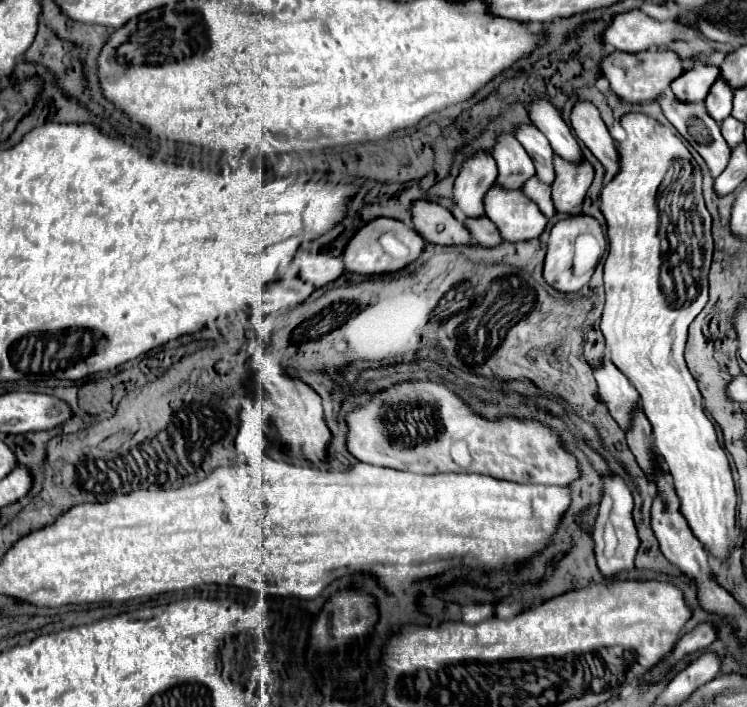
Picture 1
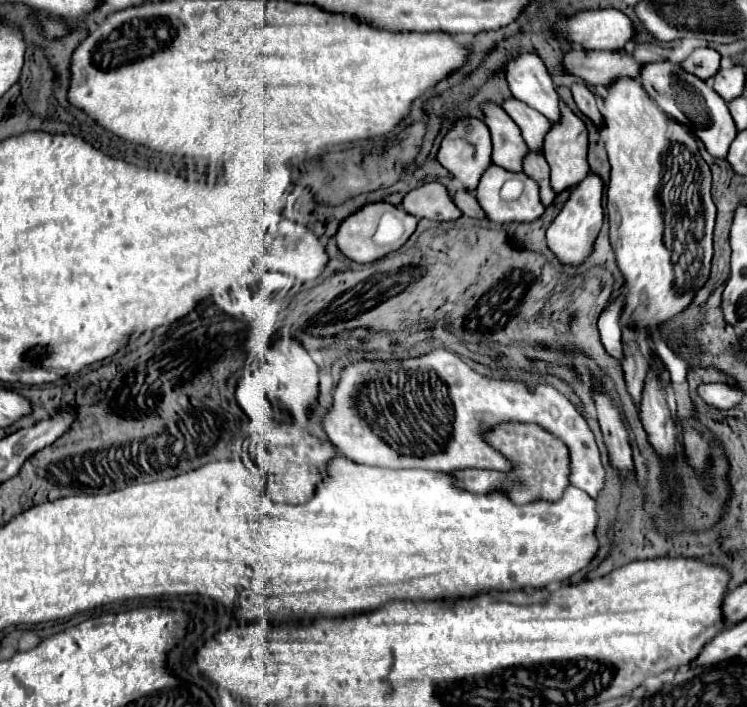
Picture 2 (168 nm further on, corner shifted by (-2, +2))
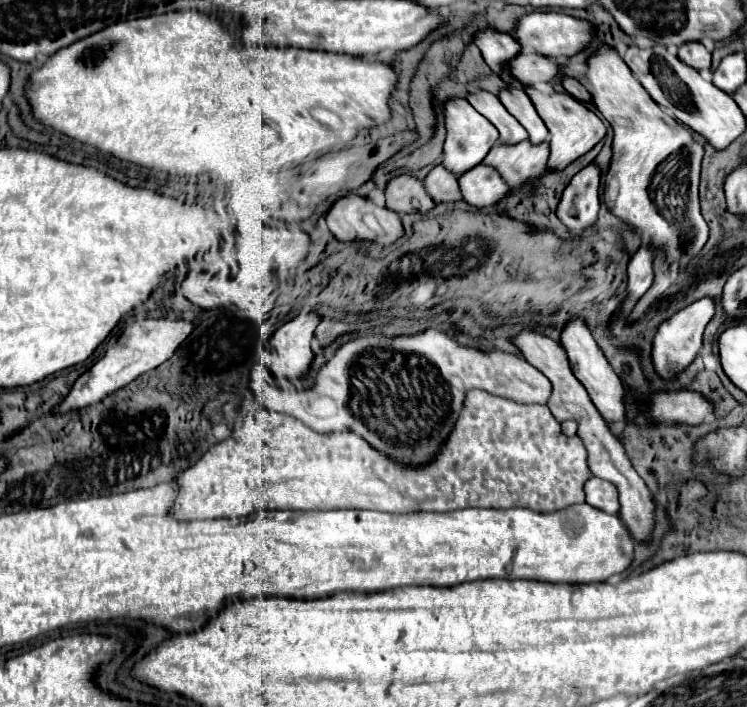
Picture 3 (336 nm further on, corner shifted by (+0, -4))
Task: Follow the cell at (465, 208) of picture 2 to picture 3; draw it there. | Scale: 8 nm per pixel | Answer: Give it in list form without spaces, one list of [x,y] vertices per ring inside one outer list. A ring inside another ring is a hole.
[[[436,165],[430,171],[430,175],[424,181],[424,187],[428,189],[430,197],[436,203],[456,203],[456,201],[462,201],[458,179],[450,171],[446,171],[442,165]]]

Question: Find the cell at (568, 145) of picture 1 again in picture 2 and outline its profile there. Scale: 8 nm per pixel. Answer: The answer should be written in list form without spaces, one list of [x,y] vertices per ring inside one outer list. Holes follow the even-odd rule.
[[[520,53],[516,57],[510,57],[506,61],[506,81],[510,85],[510,91],[516,99],[524,101],[526,105],[534,107],[542,115],[548,117],[550,123],[556,123],[560,119],[560,109],[558,109],[558,93],[554,89],[554,83],[550,79],[550,73],[544,65],[544,61],[536,53]]]

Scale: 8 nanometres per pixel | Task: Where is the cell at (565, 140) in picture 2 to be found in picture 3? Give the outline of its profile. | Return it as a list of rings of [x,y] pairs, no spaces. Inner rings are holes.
[[[528,87],[528,95],[550,133],[548,135],[548,139],[550,139],[548,141],[550,143],[550,159],[548,159],[550,171],[562,171],[564,167],[568,167],[570,163],[574,163],[576,159],[586,155],[606,135],[606,127],[596,117],[596,113],[592,113],[584,103],[576,101],[572,95],[568,95],[568,93],[544,95],[532,87]]]

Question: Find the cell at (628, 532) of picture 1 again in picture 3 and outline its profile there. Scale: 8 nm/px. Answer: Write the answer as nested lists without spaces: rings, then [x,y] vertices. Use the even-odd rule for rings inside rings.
[[[572,319],[564,331],[562,331],[562,347],[568,353],[574,377],[584,385],[584,389],[588,391],[588,397],[592,399],[594,407],[600,411],[600,415],[614,425],[626,425],[628,423],[628,411],[626,411],[626,401],[624,401],[624,385],[622,381],[616,377],[616,373],[612,371],[610,363],[606,361],[606,357],[602,355],[602,351],[596,347],[590,331],[586,329],[582,319]]]

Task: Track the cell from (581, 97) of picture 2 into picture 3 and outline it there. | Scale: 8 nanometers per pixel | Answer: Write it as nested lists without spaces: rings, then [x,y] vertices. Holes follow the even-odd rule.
[[[562,77],[562,85],[564,85],[564,89],[566,89],[574,99],[578,99],[578,101],[582,101],[582,103],[590,103],[590,101],[592,101],[590,93],[586,91],[586,87],[584,87],[580,81],[576,81],[576,79],[572,79],[572,77]]]

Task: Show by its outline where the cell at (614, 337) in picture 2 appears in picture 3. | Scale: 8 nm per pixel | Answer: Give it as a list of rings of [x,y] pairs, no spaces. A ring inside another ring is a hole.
[[[640,247],[628,263],[628,287],[626,287],[626,297],[620,303],[620,317],[626,317],[632,311],[634,303],[650,289],[652,279],[654,279],[652,251]]]

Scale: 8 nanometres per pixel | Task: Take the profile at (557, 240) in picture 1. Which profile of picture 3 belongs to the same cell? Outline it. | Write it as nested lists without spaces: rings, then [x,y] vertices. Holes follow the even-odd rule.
[[[590,163],[580,173],[576,173],[564,189],[556,215],[572,235],[582,235],[598,221],[598,187],[600,169],[594,163]]]

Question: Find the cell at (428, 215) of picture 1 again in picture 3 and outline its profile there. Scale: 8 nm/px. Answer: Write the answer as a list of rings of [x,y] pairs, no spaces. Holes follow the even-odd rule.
[[[400,175],[386,187],[386,205],[396,213],[428,213],[436,207],[424,183],[412,175]]]

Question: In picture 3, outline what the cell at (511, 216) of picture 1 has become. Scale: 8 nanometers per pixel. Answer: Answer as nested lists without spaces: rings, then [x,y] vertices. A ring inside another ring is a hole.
[[[488,165],[474,167],[472,171],[468,171],[468,175],[460,177],[458,183],[464,201],[476,209],[490,209],[506,199],[512,191],[508,183],[504,183],[500,173]]]

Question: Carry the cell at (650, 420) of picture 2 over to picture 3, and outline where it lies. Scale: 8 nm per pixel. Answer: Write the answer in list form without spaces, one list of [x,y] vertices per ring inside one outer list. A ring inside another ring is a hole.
[[[698,299],[658,327],[658,333],[652,343],[652,365],[654,365],[656,375],[660,375],[666,381],[674,379],[682,369],[686,369],[694,361],[694,357],[702,349],[704,327],[714,315],[714,311],[716,311],[716,305],[712,299]]]

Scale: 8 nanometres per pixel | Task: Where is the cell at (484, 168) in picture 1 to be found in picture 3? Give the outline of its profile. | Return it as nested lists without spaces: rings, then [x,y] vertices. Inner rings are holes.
[[[456,97],[446,101],[444,115],[446,115],[446,141],[442,151],[442,165],[450,173],[460,177],[484,161],[484,155],[488,155],[488,151],[498,141],[498,131],[488,119],[484,119],[476,109],[472,109],[472,105],[466,99]]]

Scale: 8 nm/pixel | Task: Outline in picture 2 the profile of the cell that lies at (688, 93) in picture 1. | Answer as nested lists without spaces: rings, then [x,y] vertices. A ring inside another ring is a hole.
[[[712,47],[694,49],[682,63],[682,67],[688,73],[700,77],[702,81],[708,81],[710,77],[714,77],[718,71],[718,65],[720,65],[720,53],[714,51]]]

